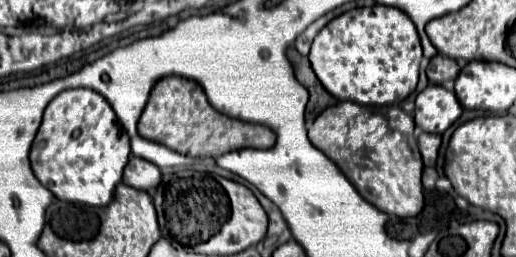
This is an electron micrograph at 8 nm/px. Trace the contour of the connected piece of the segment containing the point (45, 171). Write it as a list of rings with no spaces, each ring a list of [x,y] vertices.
[[[77,88],[77,90],[65,90],[49,102],[43,114],[41,128],[33,140],[29,160],[37,180],[55,198],[75,202],[75,204],[87,204],[87,206],[105,206],[113,198],[113,188],[121,182],[123,168],[129,160],[129,154],[131,154],[129,136],[121,126],[121,122],[117,120],[109,102],[95,90]]]

